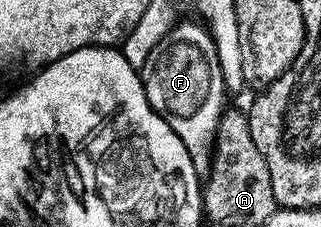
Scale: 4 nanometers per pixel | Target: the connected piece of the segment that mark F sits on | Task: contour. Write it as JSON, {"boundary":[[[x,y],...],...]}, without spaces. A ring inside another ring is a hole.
{"boundary":[[[174,22],[155,49],[151,49],[147,61],[139,68],[139,74],[149,107],[159,113],[159,117],[171,125],[179,141],[183,141],[198,173],[205,173],[209,169],[217,123],[227,107],[227,92],[215,41],[208,30],[197,23]]]}

